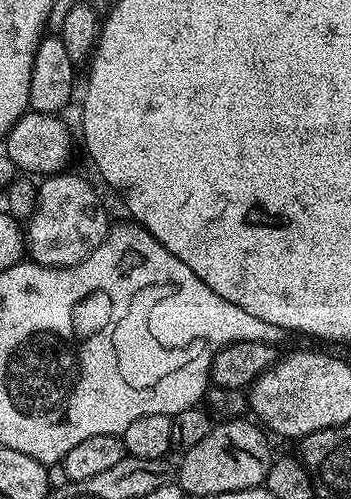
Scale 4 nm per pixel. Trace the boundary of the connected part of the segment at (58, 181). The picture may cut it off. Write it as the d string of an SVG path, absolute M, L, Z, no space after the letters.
M71 174L49 175L38 184L37 205L25 227L30 258L46 267L72 267L85 261L105 241L109 230L107 211L98 193L81 176Z

